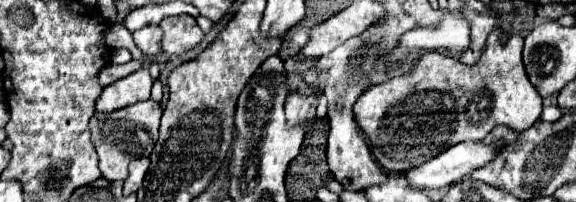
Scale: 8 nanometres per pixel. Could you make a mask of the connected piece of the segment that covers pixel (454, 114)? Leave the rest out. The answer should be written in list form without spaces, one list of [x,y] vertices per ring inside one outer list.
[[[498,28],[488,36],[488,44],[476,66],[464,66],[462,62],[442,54],[424,54],[408,78],[394,78],[392,82],[366,90],[354,104],[354,120],[368,136],[374,160],[384,170],[402,174],[428,162],[454,144],[466,140],[482,140],[498,124],[506,124],[518,132],[528,130],[542,114],[542,98],[526,76],[522,64],[522,44],[522,36],[514,36]]]

